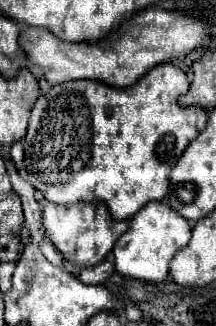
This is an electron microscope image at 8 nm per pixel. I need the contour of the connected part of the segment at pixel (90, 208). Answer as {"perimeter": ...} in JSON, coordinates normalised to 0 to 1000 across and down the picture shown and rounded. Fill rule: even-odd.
{"perimeter":[[[370,617],[324,629],[204,629],[204,696],[231,721],[250,758],[296,782],[296,794],[389,819],[389,813],[454,813],[491,794],[491,782],[519,770],[528,745],[556,733],[556,721],[593,702],[593,678],[537,678],[509,672],[509,647],[491,623],[472,617]]]}

